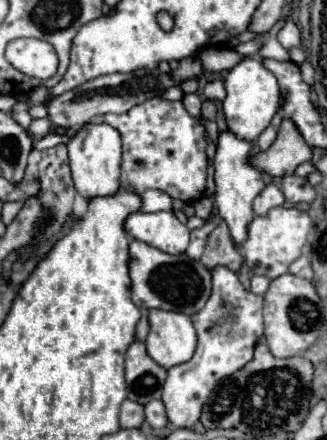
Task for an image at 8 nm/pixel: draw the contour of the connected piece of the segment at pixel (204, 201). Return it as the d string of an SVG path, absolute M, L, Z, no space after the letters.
M208 197L198 199L198 201L194 203L194 207L196 207L196 215L202 217L202 219L208 219L208 217L212 215L212 201L210 201Z

